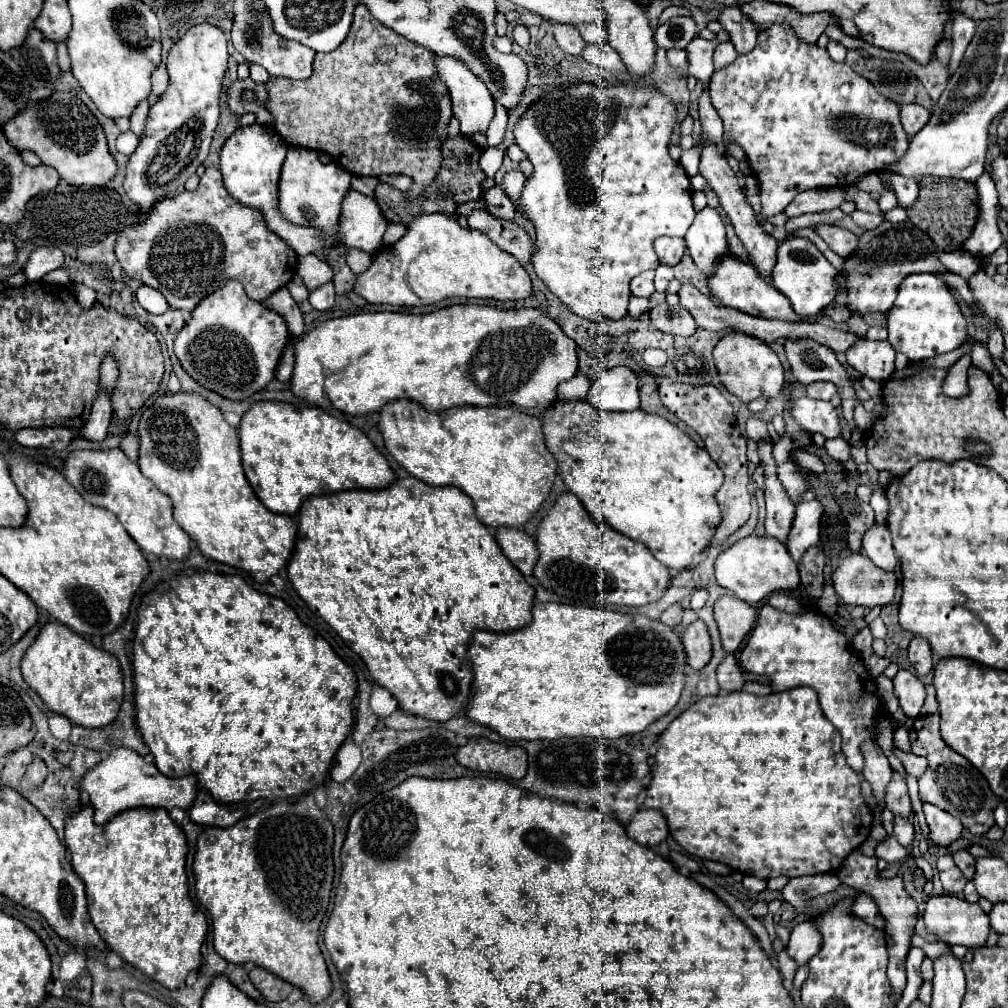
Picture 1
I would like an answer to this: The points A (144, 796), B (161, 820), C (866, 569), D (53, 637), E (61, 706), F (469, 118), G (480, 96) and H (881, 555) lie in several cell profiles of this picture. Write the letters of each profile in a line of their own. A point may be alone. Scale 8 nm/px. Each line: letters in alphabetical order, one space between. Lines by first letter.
A
B
C
D E
F G
H

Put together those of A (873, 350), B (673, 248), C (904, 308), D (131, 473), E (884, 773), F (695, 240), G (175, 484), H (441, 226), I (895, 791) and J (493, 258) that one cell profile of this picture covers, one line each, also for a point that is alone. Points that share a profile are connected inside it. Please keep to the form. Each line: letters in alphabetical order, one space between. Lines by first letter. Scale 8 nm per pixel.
A
B
C
D
E
F
G
H J
I

